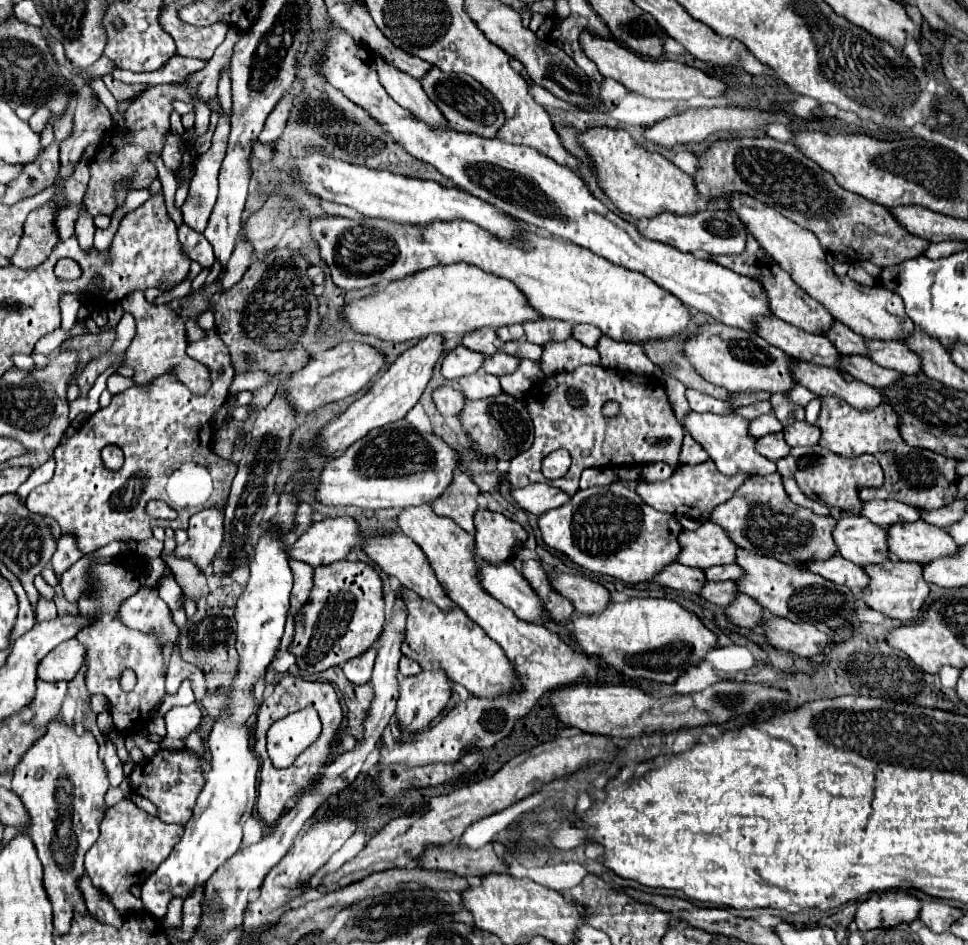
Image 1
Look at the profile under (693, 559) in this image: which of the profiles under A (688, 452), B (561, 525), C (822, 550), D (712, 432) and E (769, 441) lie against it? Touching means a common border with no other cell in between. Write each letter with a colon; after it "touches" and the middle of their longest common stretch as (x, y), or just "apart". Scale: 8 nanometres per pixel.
A: apart
B: touches (679, 544)
C: touches (725, 531)
D: apart
E: apart

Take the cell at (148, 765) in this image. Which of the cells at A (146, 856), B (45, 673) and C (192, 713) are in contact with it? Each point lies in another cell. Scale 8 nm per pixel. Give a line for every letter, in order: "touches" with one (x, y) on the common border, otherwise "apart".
A: touches (168, 822)
B: apart
C: touches (171, 750)

